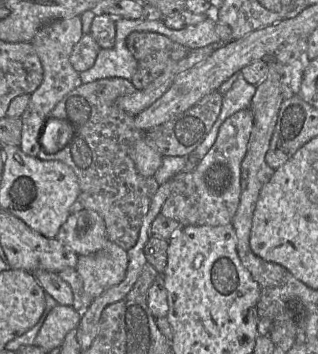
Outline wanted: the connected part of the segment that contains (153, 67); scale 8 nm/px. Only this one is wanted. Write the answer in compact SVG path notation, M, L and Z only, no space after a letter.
M148 31L130 33L126 45L138 63L131 78L131 83L137 90L147 87L169 66L185 58L189 50L192 50L167 36Z

